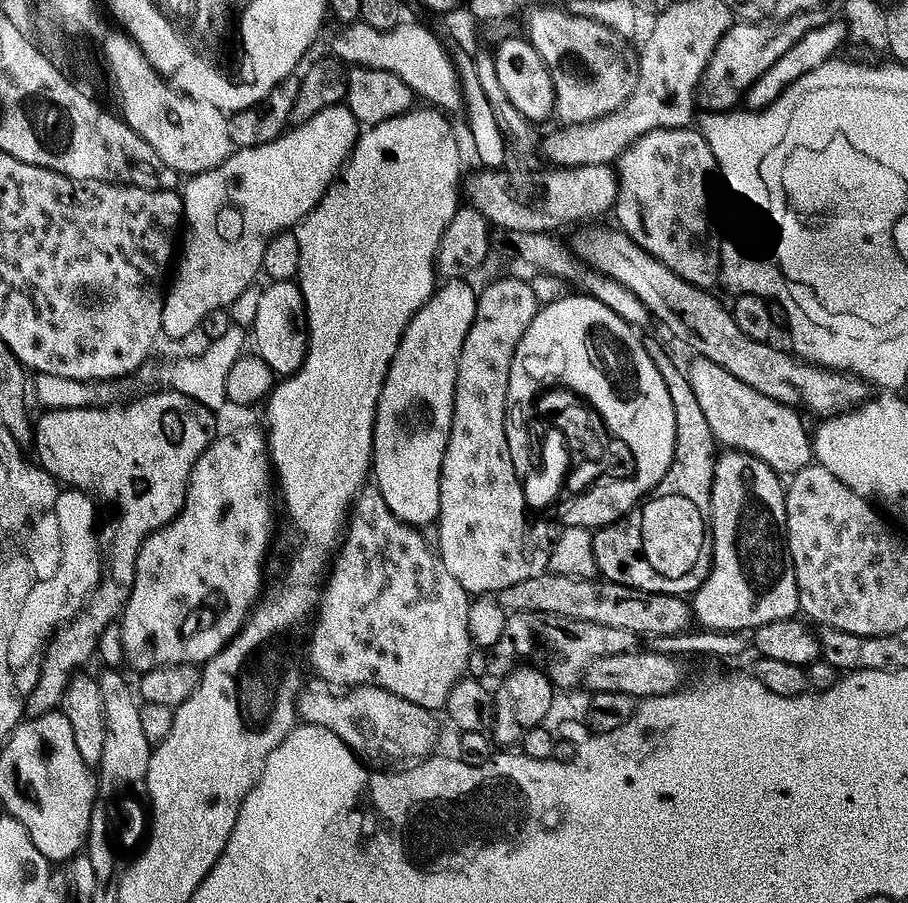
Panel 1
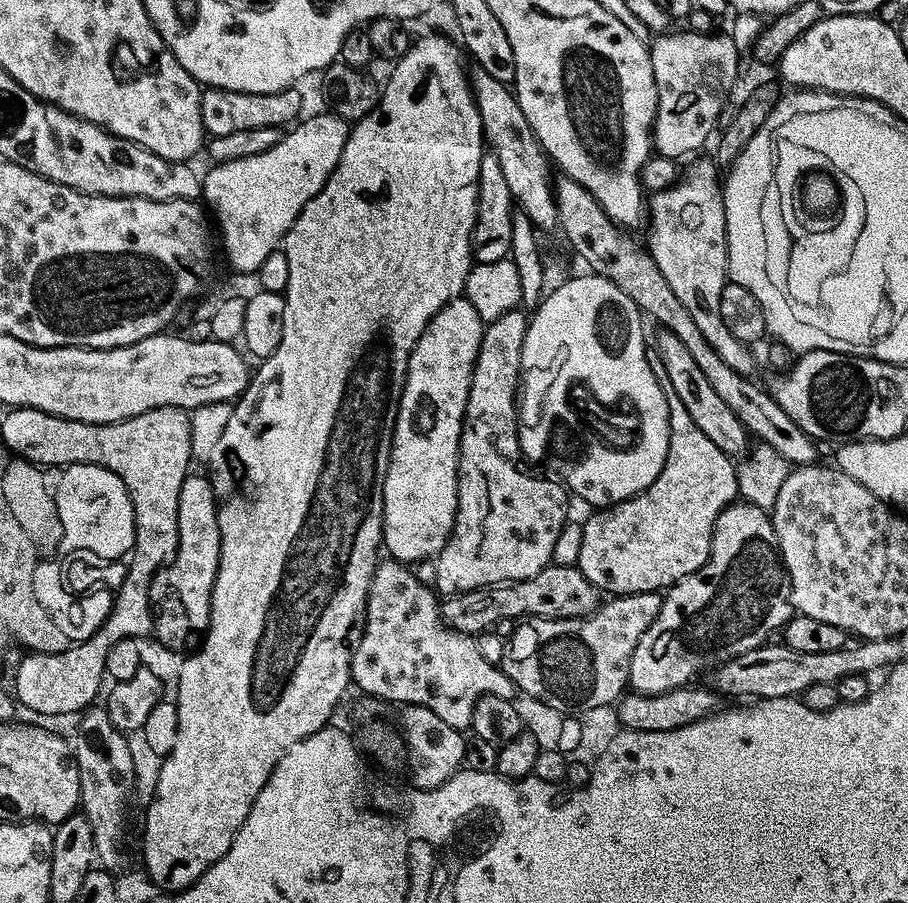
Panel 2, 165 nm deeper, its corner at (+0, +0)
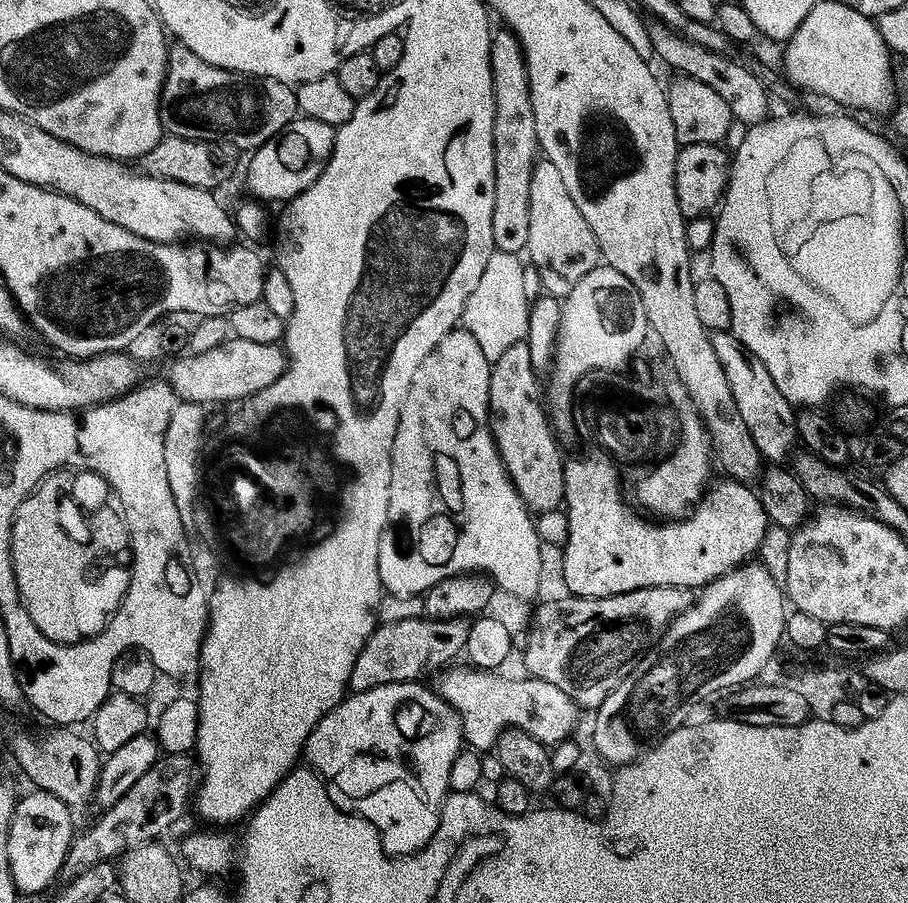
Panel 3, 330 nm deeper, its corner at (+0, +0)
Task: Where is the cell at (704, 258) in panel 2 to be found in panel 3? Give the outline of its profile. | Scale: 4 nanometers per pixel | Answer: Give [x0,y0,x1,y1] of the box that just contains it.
[711,331,798,462]

